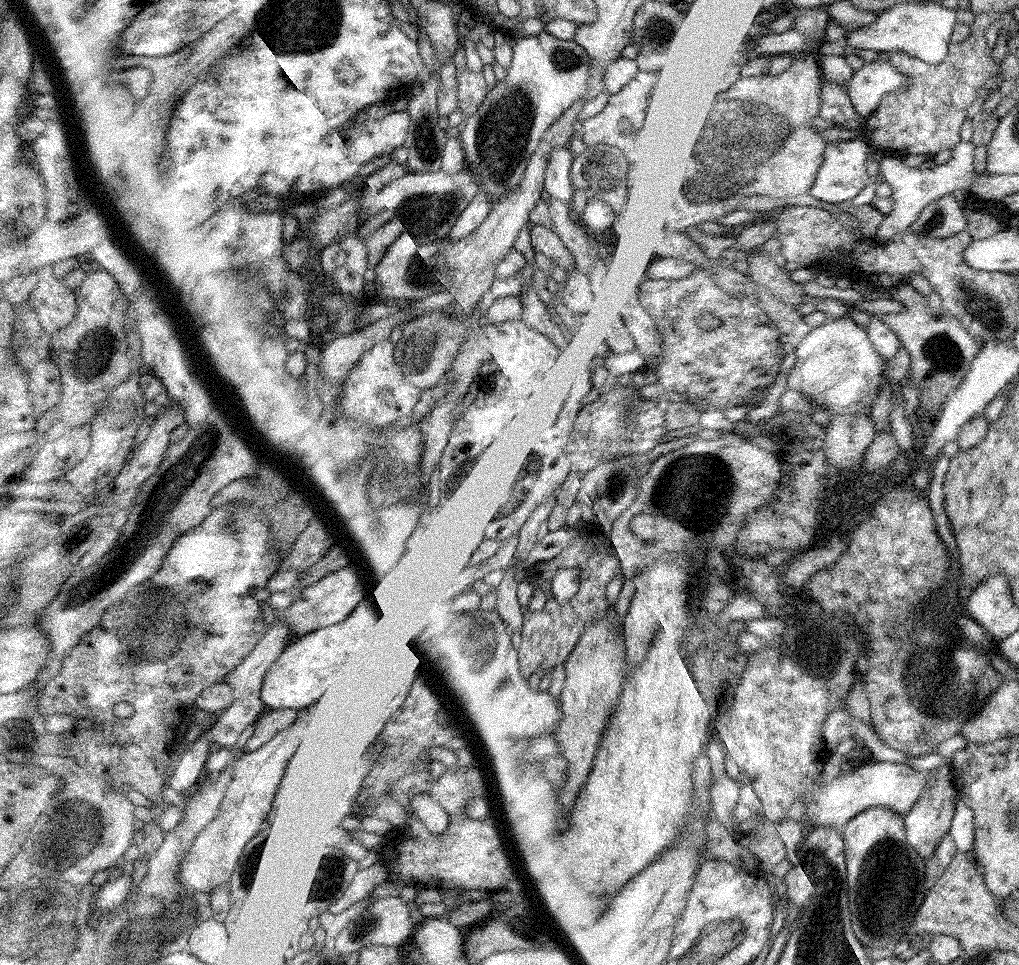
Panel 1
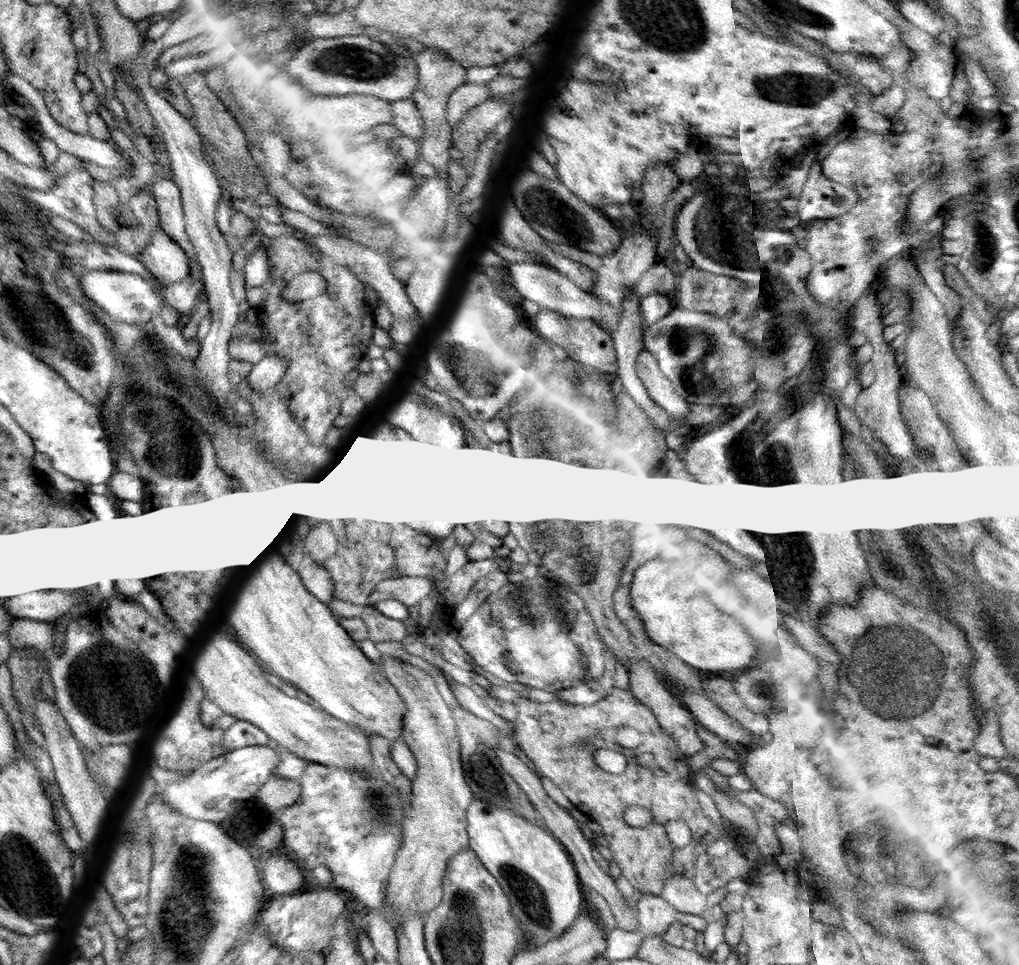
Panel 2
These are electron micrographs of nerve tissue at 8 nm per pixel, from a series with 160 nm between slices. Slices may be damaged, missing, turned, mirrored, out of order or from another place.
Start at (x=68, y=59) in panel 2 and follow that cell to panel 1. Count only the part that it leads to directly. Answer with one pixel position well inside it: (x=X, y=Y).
(x=921, y=120)

